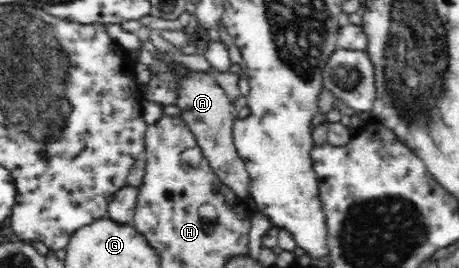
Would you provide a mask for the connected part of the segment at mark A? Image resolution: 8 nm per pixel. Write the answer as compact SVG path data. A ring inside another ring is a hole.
M194 72L190 77L184 79L180 89L180 99L177 105L180 107L180 116L184 122L192 127L196 134L196 140L202 146L204 156L208 158L210 166L228 188L230 188L241 199L250 196L252 181L250 174L245 168L244 160L237 154L231 138L231 129L236 119L237 109L230 103L225 89L214 83L214 80L204 72Z

